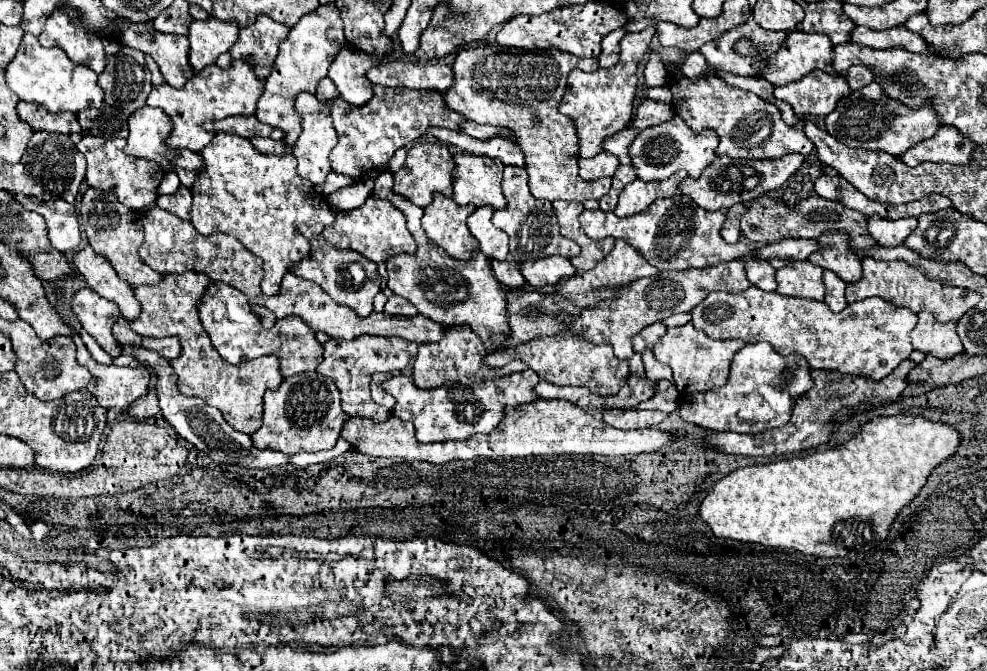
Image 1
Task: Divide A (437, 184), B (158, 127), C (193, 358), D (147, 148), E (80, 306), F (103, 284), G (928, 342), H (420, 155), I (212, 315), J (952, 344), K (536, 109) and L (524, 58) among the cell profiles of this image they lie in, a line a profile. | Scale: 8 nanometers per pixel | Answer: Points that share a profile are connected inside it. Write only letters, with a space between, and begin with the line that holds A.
A H
B D
C
E
F
G J
I
K L

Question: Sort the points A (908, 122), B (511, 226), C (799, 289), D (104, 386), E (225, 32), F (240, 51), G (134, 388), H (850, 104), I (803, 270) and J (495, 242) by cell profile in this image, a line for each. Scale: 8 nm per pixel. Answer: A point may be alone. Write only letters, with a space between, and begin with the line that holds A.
A H
B
C I
D G
E
F
J

